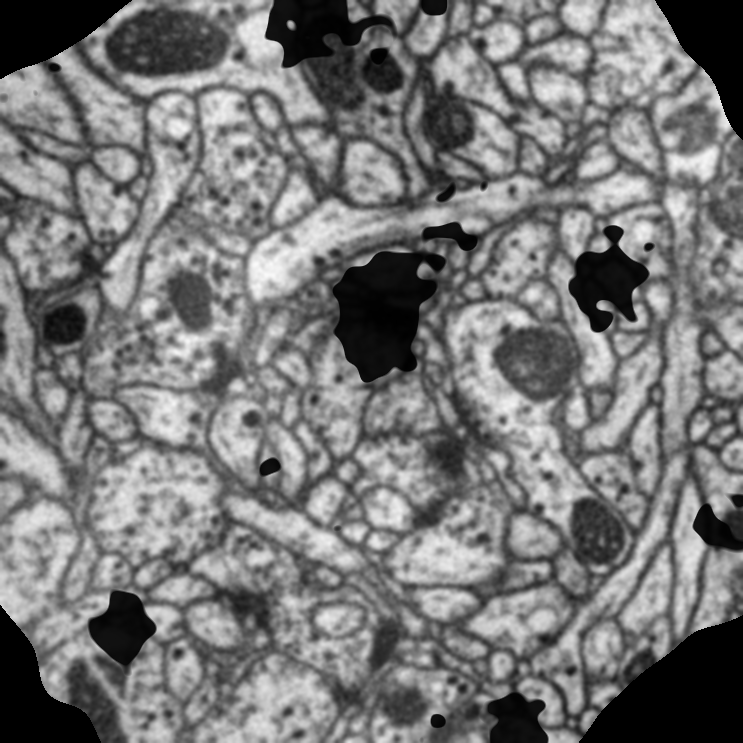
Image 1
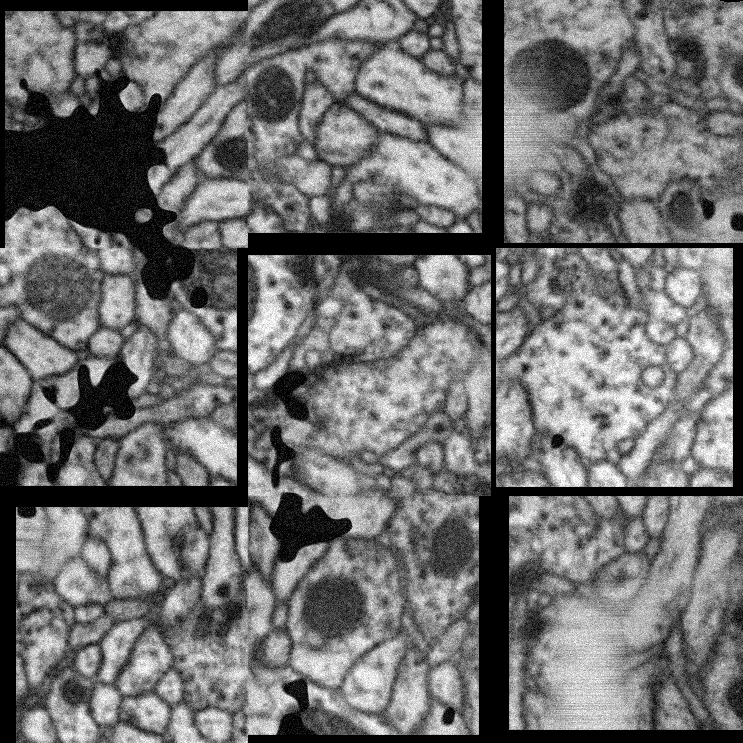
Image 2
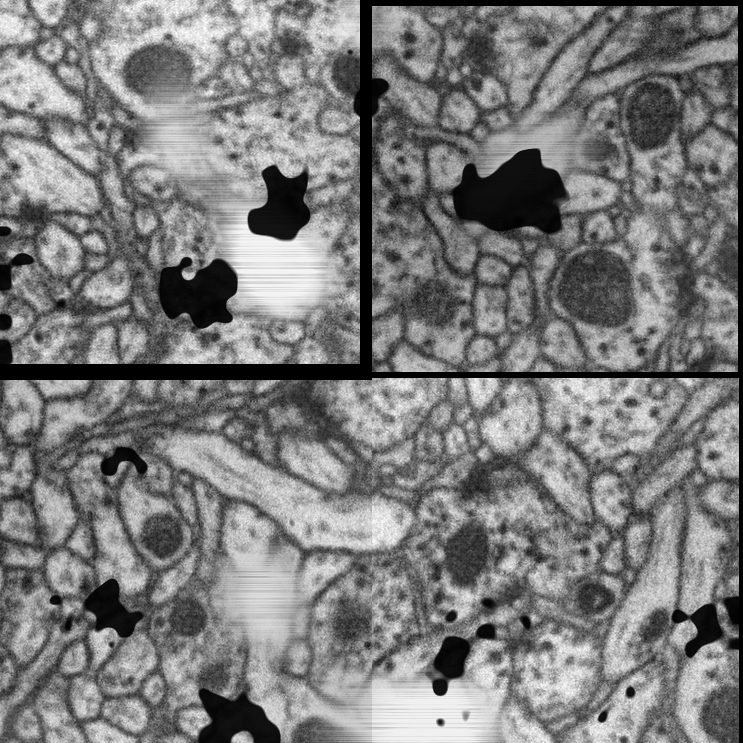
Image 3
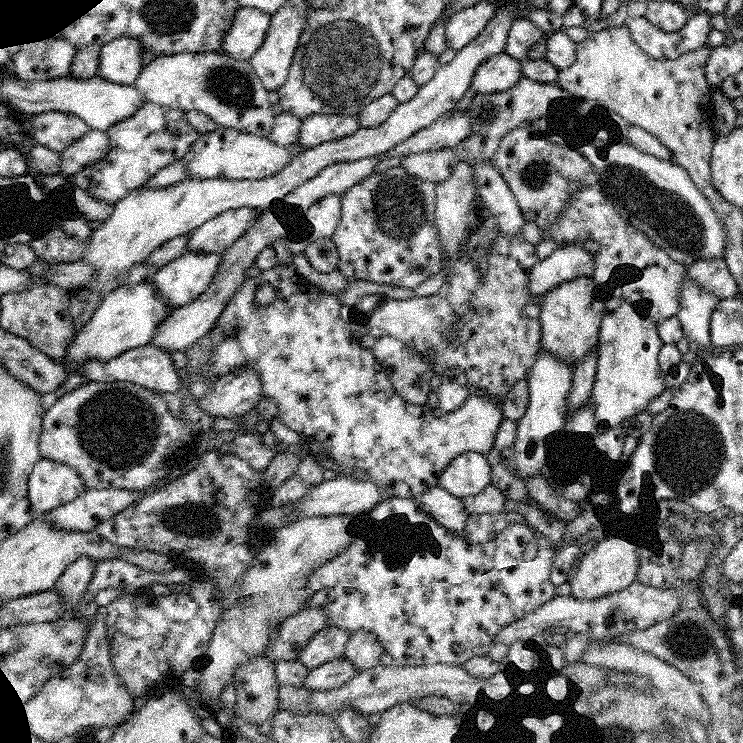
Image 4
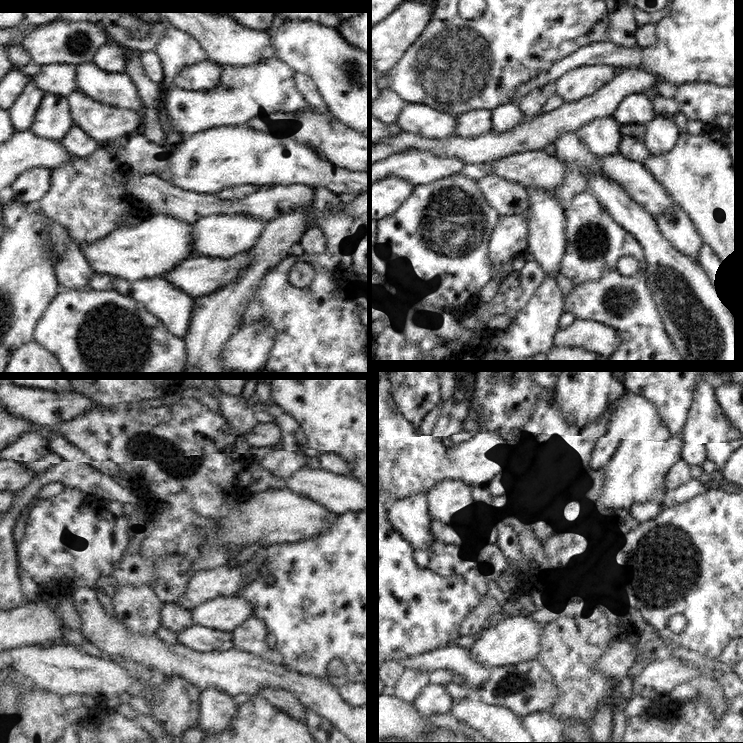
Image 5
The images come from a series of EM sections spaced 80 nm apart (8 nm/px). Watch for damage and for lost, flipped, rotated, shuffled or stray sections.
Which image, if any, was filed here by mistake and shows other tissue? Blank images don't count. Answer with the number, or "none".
none

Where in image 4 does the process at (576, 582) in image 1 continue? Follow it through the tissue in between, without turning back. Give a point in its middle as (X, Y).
(571, 262)

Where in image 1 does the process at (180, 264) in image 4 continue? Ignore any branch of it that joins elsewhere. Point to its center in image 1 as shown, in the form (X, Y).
(369, 174)

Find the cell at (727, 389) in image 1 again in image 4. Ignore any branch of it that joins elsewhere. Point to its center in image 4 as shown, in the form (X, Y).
(464, 24)

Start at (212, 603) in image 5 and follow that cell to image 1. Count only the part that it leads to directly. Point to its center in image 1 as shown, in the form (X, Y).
(108, 417)

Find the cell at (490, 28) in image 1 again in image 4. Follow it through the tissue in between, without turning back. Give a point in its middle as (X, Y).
(56, 131)

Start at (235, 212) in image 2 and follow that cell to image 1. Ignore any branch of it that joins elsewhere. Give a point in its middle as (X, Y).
(635, 375)

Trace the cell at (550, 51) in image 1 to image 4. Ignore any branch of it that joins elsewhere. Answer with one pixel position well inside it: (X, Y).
(119, 61)

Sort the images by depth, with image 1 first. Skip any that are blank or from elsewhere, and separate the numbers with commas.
1, 3, 2, 5, 4

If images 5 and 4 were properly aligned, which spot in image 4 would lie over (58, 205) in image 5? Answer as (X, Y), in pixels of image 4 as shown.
(15, 323)

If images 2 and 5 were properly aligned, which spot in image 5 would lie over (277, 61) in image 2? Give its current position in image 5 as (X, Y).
(653, 306)

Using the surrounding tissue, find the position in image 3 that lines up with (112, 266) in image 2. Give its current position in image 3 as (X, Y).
(489, 282)

